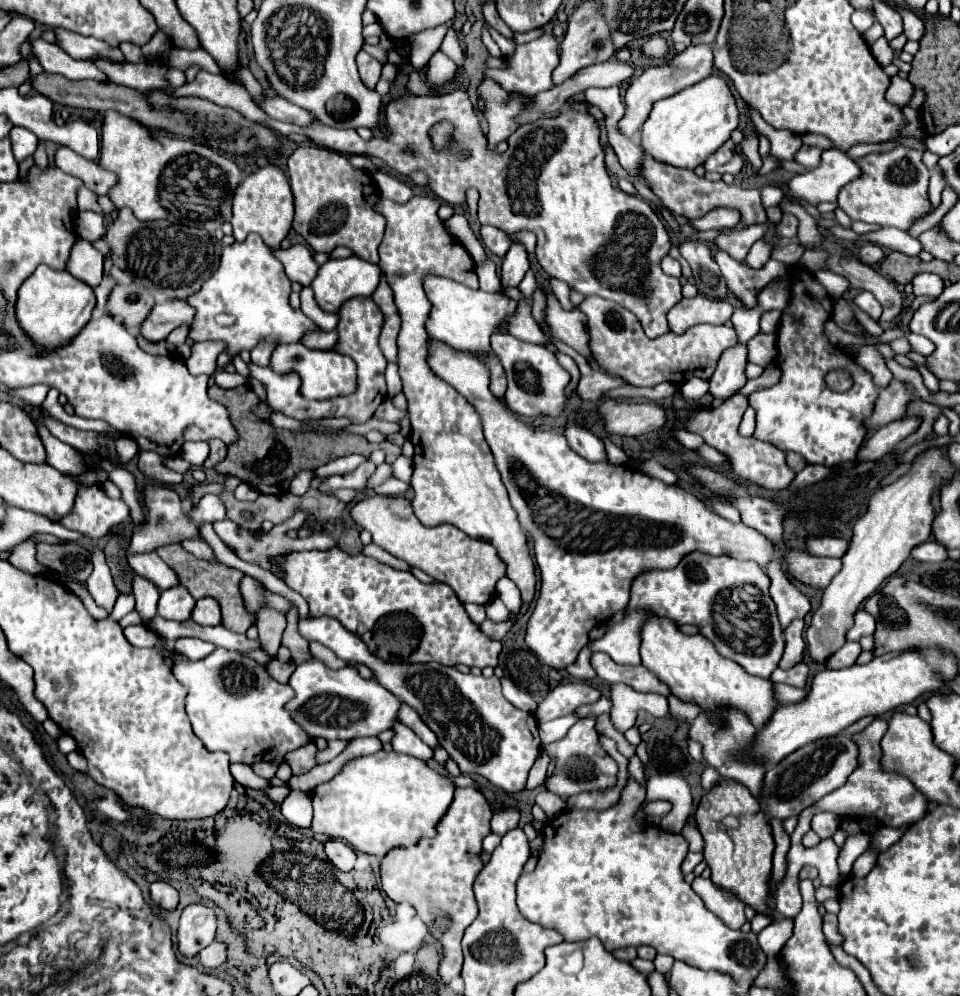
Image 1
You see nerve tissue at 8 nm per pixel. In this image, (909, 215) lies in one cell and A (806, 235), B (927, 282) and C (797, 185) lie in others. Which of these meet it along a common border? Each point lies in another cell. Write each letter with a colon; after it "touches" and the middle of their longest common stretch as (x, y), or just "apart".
A: apart
B: apart
C: touches (850, 181)

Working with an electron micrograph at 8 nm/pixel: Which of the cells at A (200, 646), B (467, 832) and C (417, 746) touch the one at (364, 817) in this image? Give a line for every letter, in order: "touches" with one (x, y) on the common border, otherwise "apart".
A: apart
B: touches (424, 836)
C: touches (409, 754)

